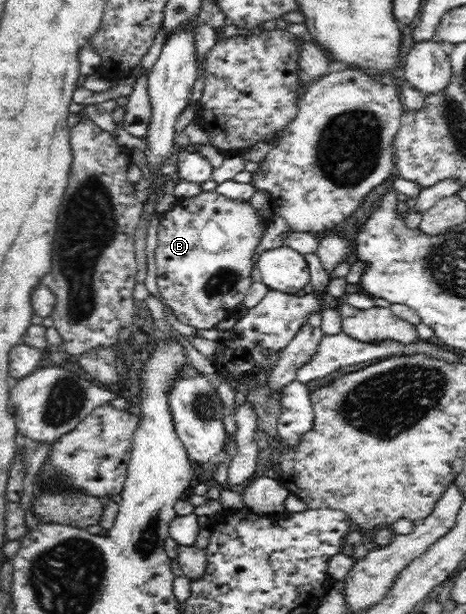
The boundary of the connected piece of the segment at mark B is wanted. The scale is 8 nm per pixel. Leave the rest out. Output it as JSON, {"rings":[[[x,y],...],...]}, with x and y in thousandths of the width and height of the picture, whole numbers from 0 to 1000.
{"rings":[[[436,309],[412,321],[380,322],[373,337],[356,347],[345,349],[335,378],[339,388],[339,402],[333,407],[333,427],[337,430],[335,461],[343,480],[350,484],[350,498],[361,498],[382,521],[418,536],[461,536],[474,521],[491,518],[500,511],[500,505],[521,495],[521,485],[534,476],[534,466],[541,461],[541,456],[534,456],[534,450],[541,448],[543,414],[547,414],[547,404],[556,401],[564,381],[569,381],[569,371],[573,368],[569,368],[569,358],[560,355],[560,349],[534,329],[526,329],[526,326],[496,326],[496,322],[479,319],[479,316],[466,316],[464,311],[440,313]]]}

